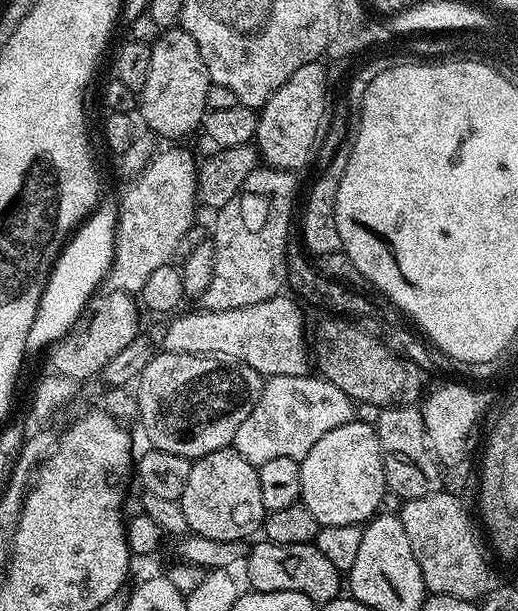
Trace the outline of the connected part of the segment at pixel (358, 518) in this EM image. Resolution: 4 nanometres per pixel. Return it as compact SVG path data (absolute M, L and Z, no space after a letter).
M353 419L344 426L336 426L336 430L328 430L300 463L300 503L323 528L365 525L388 496L378 429L372 425Z

